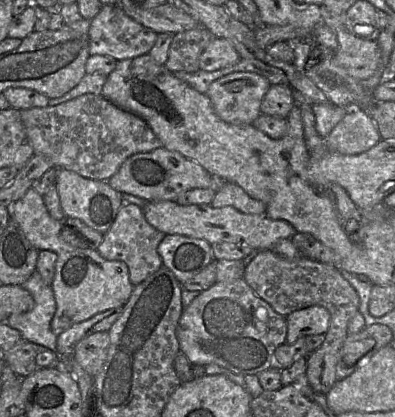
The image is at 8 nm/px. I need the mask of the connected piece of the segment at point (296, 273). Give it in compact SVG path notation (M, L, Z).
M271 250L258 252L247 264L243 279L258 297L284 317L311 306L323 306L329 311L329 329L325 333L322 345L307 357L306 371L311 388L317 393L327 395L337 381L336 366L348 334L348 324L358 311L359 297L356 290L331 264L320 263L303 256L289 259Z

